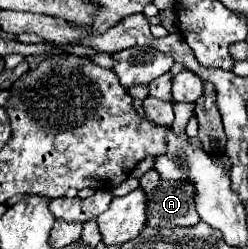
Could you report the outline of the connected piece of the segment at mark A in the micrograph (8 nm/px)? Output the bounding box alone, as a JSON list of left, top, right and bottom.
[146,180,200,228]

